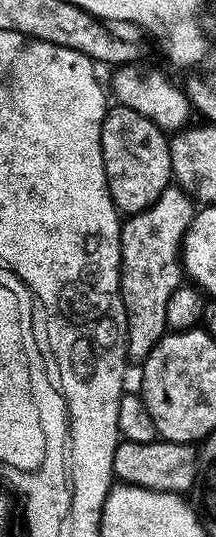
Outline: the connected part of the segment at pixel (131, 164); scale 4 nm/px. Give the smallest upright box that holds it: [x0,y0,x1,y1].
[100,104,172,213]

